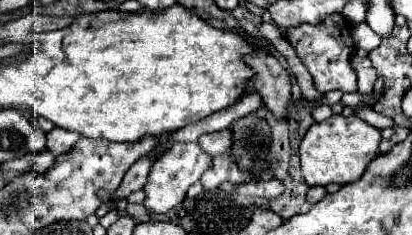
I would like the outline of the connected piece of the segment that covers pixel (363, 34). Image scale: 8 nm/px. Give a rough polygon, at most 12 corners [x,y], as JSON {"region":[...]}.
{"region":[[367,25],[353,27],[353,41],[367,51],[381,43],[381,37]]}

